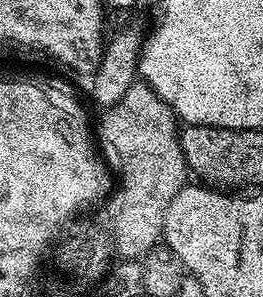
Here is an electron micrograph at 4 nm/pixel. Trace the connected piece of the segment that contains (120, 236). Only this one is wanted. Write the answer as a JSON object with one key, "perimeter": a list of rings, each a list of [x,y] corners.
{"perimeter":[[[144,82],[133,84],[123,98],[106,109],[102,115],[104,116],[99,124],[99,134],[97,130],[97,144],[108,169],[115,176],[117,174],[120,180],[113,198],[105,205],[105,212],[113,216],[118,255],[124,259],[138,259],[160,243],[165,231],[167,209],[189,178],[181,146],[181,126],[171,108]]]}

